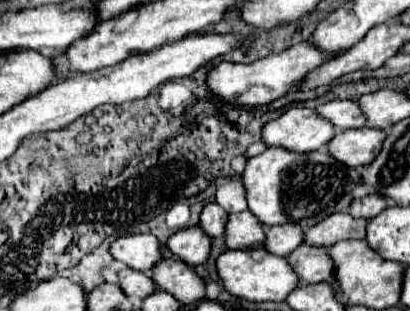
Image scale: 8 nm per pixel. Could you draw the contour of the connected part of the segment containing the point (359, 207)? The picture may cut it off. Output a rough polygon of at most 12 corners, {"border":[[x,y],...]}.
{"border":[[369,194],[351,202],[351,216],[373,218],[383,212],[387,198]]}

